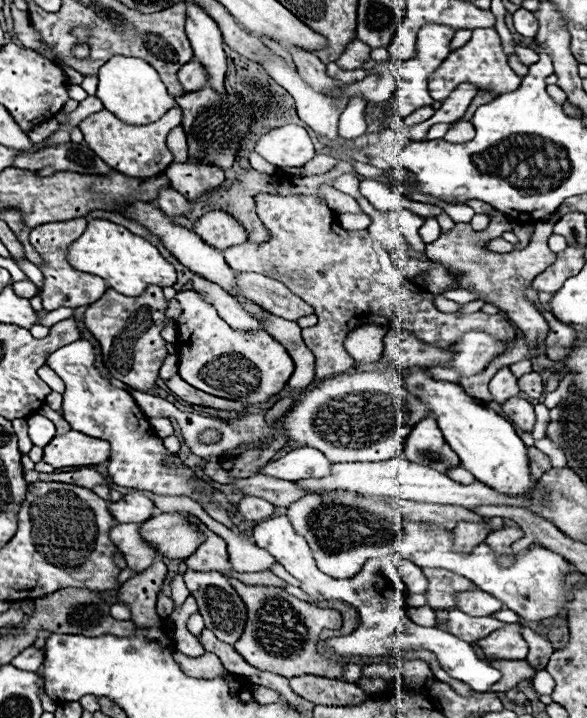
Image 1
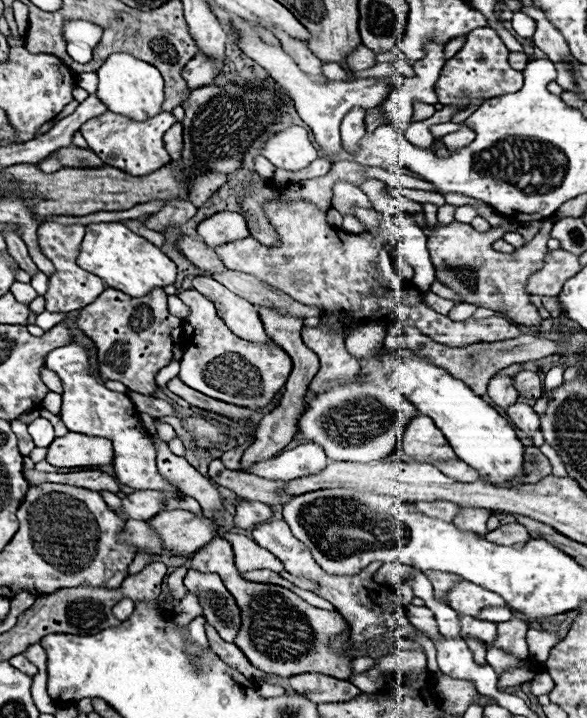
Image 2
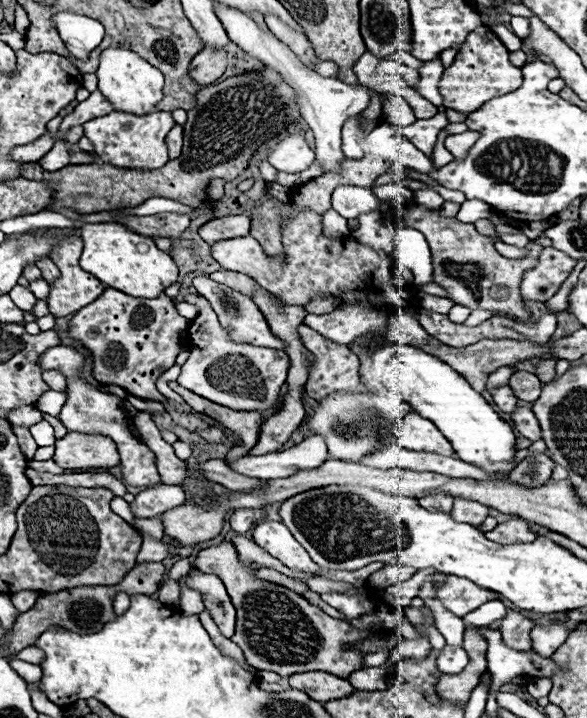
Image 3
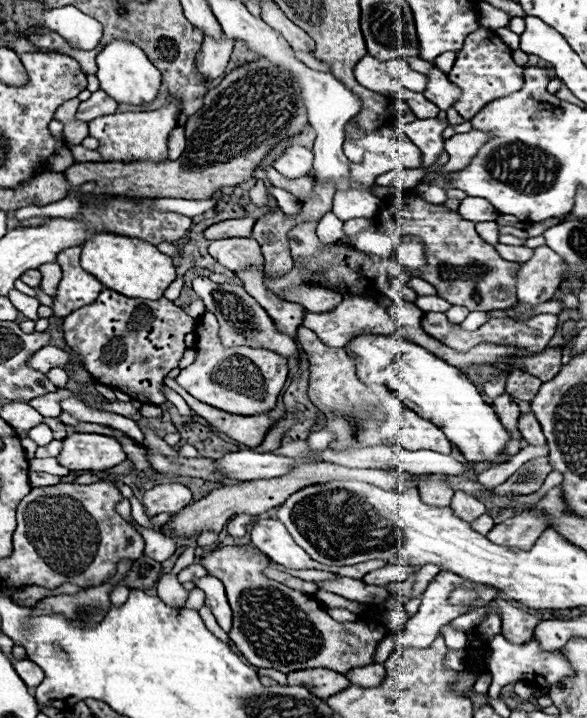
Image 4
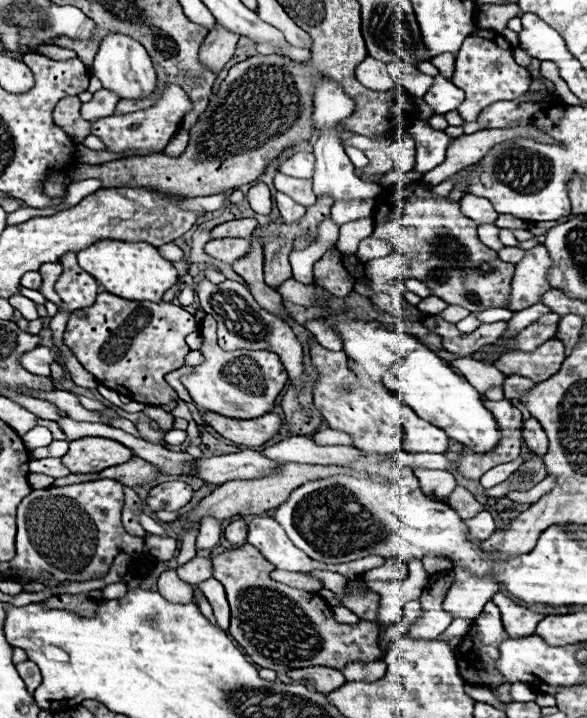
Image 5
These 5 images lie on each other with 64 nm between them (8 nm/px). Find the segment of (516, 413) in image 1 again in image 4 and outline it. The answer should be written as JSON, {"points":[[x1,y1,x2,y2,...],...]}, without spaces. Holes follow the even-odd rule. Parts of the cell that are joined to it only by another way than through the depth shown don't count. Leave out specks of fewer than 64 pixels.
{"points":[[532,412,520,414,520,418,518,418,518,430,520,430,520,434,524,436,524,440,526,440,528,444,534,444,534,446,546,444,546,438,544,438,544,434,542,434,542,430,540,430,540,424,538,424,538,420,534,418]]}

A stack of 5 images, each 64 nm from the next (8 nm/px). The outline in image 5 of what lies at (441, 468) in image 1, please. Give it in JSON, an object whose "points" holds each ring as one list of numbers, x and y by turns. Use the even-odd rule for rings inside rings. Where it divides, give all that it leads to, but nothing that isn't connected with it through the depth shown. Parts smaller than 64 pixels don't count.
{"points":[[402,404,402,444,408,452,436,452,446,454,448,452,448,436,432,426,430,422,416,416,416,412]]}

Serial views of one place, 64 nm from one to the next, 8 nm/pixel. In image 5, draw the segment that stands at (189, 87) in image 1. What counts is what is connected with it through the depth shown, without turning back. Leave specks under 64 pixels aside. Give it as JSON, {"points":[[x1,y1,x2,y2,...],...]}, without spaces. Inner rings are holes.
{"points":[[216,24,216,28,212,32,208,32,208,36,202,42,200,62,210,72,216,72,218,74,224,68,224,64,232,58,234,50,236,50,238,38,240,38,238,34,224,32,224,28,220,24]]}

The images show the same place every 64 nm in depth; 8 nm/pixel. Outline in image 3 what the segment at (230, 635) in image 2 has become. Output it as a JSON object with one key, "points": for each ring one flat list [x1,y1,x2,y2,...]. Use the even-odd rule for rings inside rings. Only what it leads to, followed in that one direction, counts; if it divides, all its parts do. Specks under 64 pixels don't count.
{"points":[[192,572,186,578,186,586,192,590,198,590,204,598,204,606,210,612,212,620,220,628,222,636,232,638,234,626,236,626,236,608,232,606,230,596,226,594,226,588,222,580,214,574,204,572]]}

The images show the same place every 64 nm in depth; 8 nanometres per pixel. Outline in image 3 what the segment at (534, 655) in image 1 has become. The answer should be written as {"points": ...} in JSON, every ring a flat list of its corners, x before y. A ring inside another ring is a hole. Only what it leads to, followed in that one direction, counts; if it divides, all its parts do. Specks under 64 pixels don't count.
{"points":[[552,624,552,626,536,626,530,632,532,638,532,648,540,654,540,656,552,656,554,650,558,648,558,644,562,644,566,640,566,636,570,634,570,630,566,626,560,624]]}

